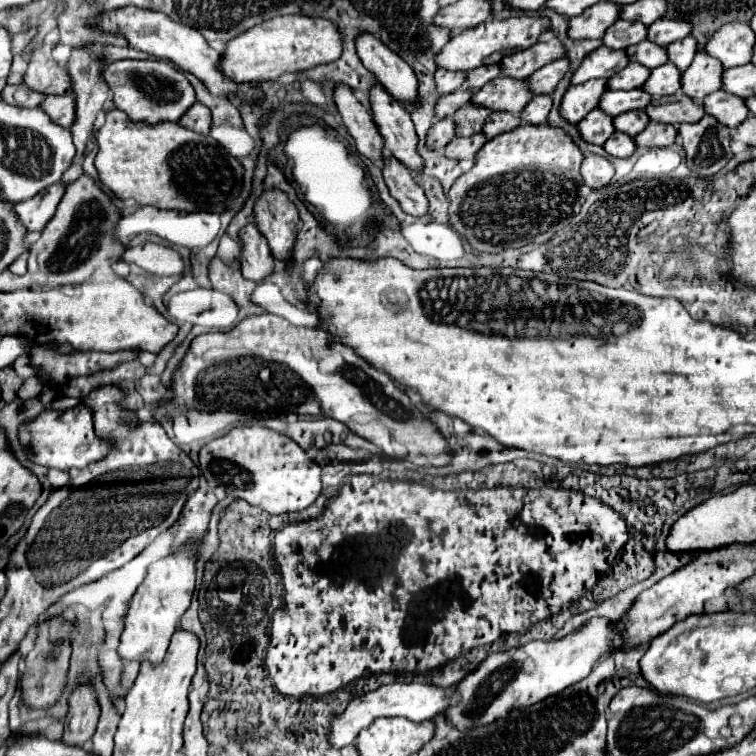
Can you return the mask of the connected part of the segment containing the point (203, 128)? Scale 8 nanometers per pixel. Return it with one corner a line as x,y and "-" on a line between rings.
194,103
178,121
182,127
186,129
192,129
200,135
208,135
210,133
210,123
212,123
212,117
210,117
210,109
202,103

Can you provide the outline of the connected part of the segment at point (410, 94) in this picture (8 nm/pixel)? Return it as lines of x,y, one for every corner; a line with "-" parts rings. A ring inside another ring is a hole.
362,33
356,39
356,51
364,67
394,99
402,103
416,99
416,75
400,55
392,53
392,49
388,49
380,39
372,37
372,33

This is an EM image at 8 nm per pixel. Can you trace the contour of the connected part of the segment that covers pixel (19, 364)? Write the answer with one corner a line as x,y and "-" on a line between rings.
20,355
14,363
14,369
16,373
22,377
22,379
28,379
28,377
34,377
36,375
36,369
32,369
30,361
28,361
28,355

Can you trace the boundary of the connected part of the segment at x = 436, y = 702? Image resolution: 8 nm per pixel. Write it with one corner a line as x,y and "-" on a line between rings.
426,683
382,685
376,691
370,691
370,693
350,699
346,709
332,719
332,723
328,727
328,743
332,747
342,749
344,745
354,743
360,729
368,727
376,717
396,717
398,715
398,717
408,717
410,721
426,721
426,719
434,719
436,715
442,715
448,707
456,705
458,701
460,701
460,695
454,691
454,687
440,689
440,687
426,685

